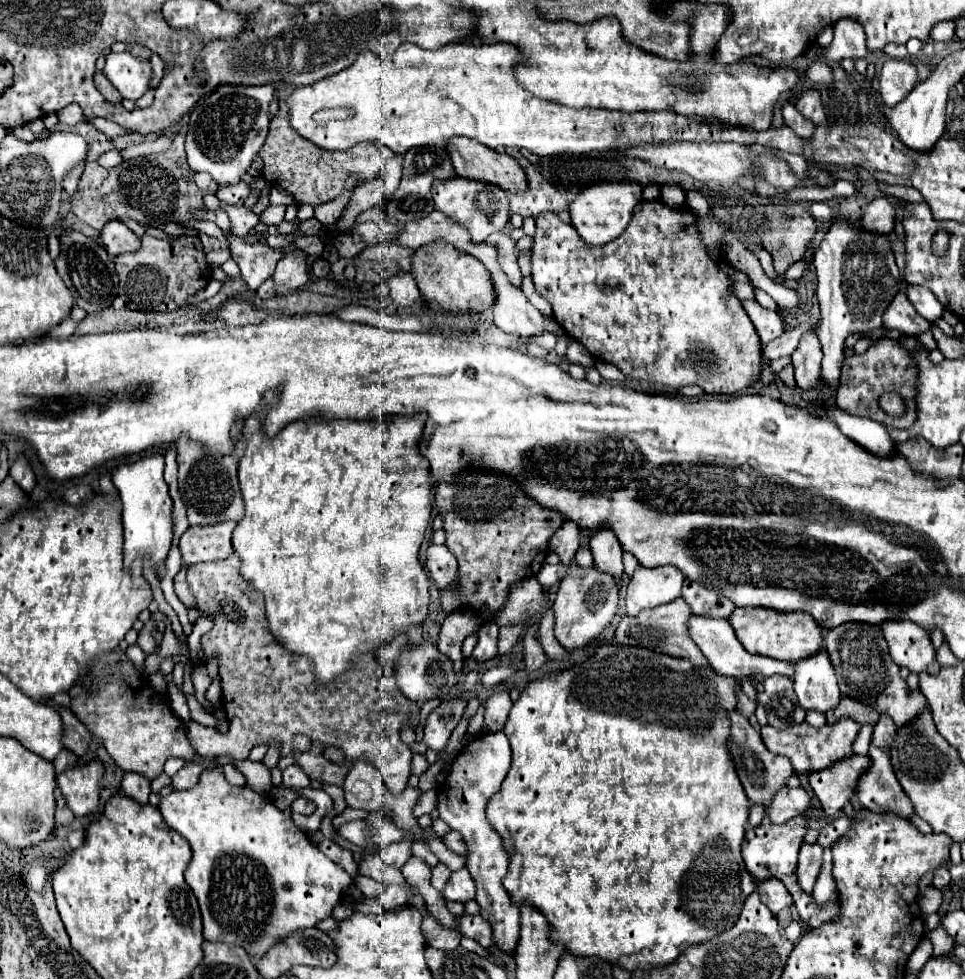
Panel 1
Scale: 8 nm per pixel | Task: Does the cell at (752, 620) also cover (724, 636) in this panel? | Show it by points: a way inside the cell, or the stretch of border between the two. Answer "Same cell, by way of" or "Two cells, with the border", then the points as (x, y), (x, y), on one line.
Two cells, with the border (729, 621), (734, 628), (736, 637), (746, 648), (746, 651), (793, 664)

